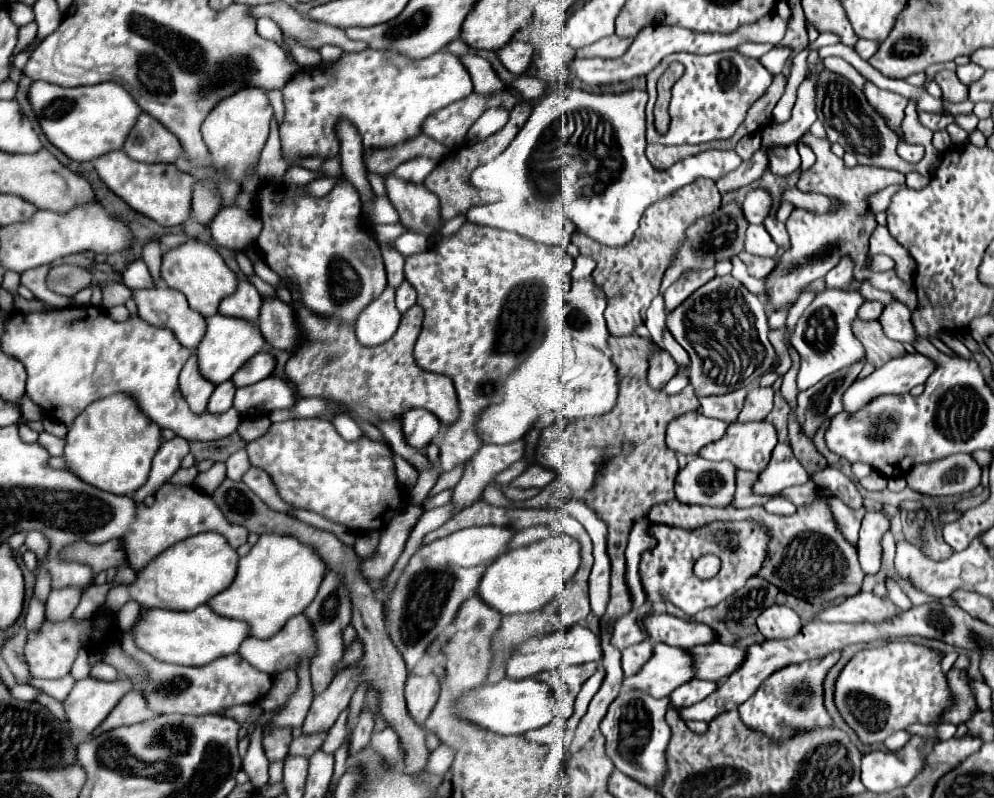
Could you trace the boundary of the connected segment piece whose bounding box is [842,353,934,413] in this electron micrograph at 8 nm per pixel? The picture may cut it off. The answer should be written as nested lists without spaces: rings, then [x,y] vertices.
[[[914,353],[914,355],[904,355],[904,357],[898,357],[898,359],[892,359],[888,361],[886,365],[878,367],[874,373],[870,373],[868,377],[858,377],[842,395],[842,405],[844,405],[844,411],[848,413],[856,413],[860,409],[864,409],[870,401],[874,401],[876,397],[880,395],[902,395],[902,393],[908,393],[912,387],[916,385],[922,385],[928,375],[934,371],[934,363],[920,355],[920,353]]]

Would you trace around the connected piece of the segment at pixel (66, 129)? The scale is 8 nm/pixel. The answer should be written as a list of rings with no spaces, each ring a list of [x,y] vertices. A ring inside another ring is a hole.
[[[34,81],[28,91],[28,101],[48,141],[72,161],[92,161],[112,149],[120,149],[140,115],[140,107],[130,93],[112,81],[70,89],[46,81]]]

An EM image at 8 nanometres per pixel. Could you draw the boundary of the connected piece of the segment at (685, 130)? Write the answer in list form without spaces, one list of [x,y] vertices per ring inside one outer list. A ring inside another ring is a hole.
[[[720,51],[720,53],[710,53],[710,55],[694,55],[694,53],[672,53],[664,57],[658,67],[654,67],[648,73],[648,105],[646,105],[646,119],[648,119],[648,131],[646,139],[648,143],[664,143],[664,145],[682,145],[682,143],[706,143],[714,139],[730,139],[740,123],[746,117],[748,107],[770,87],[772,83],[772,73],[754,57],[740,55],[738,51]],[[678,61],[684,65],[684,75],[674,83],[672,87],[672,99],[670,99],[670,129],[666,133],[658,133],[654,123],[652,123],[652,105],[656,101],[656,81],[664,73],[664,69],[672,63]]]

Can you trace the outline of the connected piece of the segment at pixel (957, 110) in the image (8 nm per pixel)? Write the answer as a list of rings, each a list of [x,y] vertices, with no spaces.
[[[964,101],[964,103],[944,103],[944,110],[952,116],[972,115],[974,103],[972,101]]]

